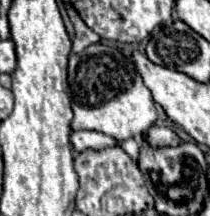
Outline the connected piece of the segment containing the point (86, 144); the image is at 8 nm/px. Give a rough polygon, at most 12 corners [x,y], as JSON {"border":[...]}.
{"border":[[73,131],[77,151],[119,145],[113,137],[97,131]]}

